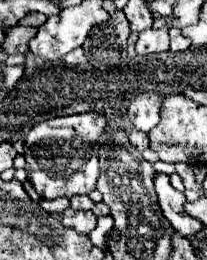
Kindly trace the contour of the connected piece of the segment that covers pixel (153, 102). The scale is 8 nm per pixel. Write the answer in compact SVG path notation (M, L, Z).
M142 93L130 101L128 119L136 131L148 133L156 127L160 119L160 101L162 97L158 93Z

